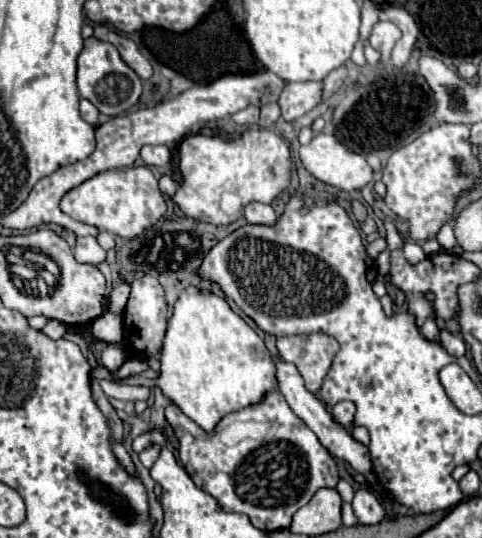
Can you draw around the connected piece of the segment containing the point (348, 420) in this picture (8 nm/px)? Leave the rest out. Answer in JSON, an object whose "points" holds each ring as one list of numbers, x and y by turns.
{"points":[[344,400,344,402,338,402,338,404,332,408,332,414,334,414,334,418,336,418,340,424,344,424,344,426,352,426,354,412,356,412,356,408,354,408,354,402,348,402,348,400]]}

